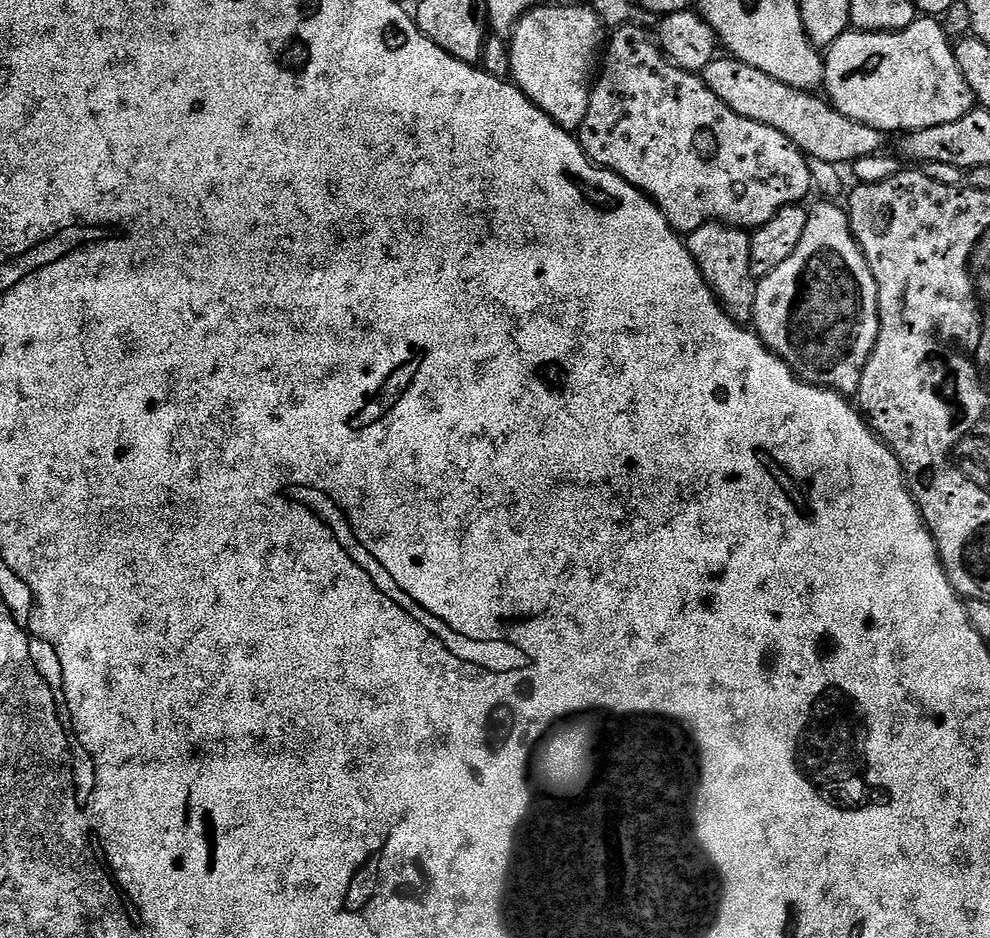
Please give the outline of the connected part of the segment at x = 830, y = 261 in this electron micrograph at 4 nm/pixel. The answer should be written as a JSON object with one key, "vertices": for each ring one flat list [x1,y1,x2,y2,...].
{"vertices":[[836,202,811,205,806,218,806,230,798,250,778,266,778,270,759,277,754,298,752,324,754,331,769,350,780,356,800,380,819,388,828,388,851,397,862,382,862,370,878,342,880,307,878,286,874,274,852,233,847,211]]}

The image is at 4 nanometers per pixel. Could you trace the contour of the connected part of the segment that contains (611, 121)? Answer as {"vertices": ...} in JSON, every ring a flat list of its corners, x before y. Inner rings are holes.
{"vertices":[[639,23,623,24,621,28,615,29,611,33,610,39,607,41,602,63,598,68,599,75,595,77,592,85,586,118,578,133,580,145,584,153,588,155,588,159,597,168,605,168,618,174,626,182,630,182,630,186,643,192,648,199,660,207,668,224,680,234,693,232,698,230,698,226,713,222,732,224,736,228,745,230,755,230,761,228,766,222,770,222,770,218,774,218,774,214,778,214,778,210,782,210,790,204,801,203,805,199,803,196,808,191,811,193,814,188,812,175,808,169,809,158,794,146,794,142,790,142,790,138,786,138,786,134,778,134,778,130,774,130,770,126,762,126,762,122,750,122,750,118,742,118,738,114,734,114,734,110,730,110,730,106,726,106,726,102,722,102,722,98,718,98,709,90,703,78,697,73,687,72,673,64,660,51,657,41,653,37,651,40,647,30,640,27]]}

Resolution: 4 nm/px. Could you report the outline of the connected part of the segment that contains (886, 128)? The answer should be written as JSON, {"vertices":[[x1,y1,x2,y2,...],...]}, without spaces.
{"vertices":[[918,18,910,26,897,32,861,32,849,30,841,34,824,56,823,95,833,108,862,122,874,126,874,130,891,134,921,132,930,126,946,126,946,122,958,122,974,107,974,97,962,70,956,61,953,41,948,41,939,19]]}

